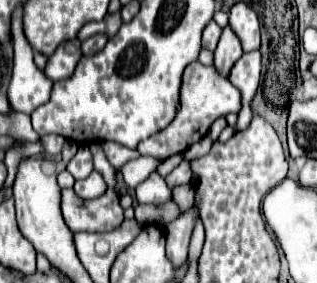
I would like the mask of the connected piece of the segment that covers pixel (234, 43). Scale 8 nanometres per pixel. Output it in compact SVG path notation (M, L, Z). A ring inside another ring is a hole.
M223 28L223 34L221 34L221 40L213 52L215 60L213 60L213 66L215 70L223 76L223 78L229 78L229 70L233 68L233 64L241 58L243 50L241 50L241 44L239 44L239 38L227 28Z

